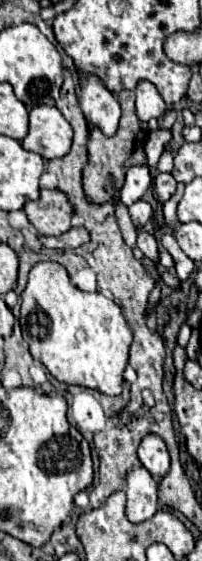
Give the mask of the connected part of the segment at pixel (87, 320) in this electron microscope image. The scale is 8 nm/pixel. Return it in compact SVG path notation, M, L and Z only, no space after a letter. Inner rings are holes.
M41 261L29 271L29 281L21 295L19 323L23 329L23 339L27 341L33 359L41 361L57 381L89 387L105 395L121 395L123 371L129 359L129 345L131 345L133 335L115 299L109 299L99 291L87 293L87 291L77 289L69 281L69 275L63 265L53 263L53 261Z

